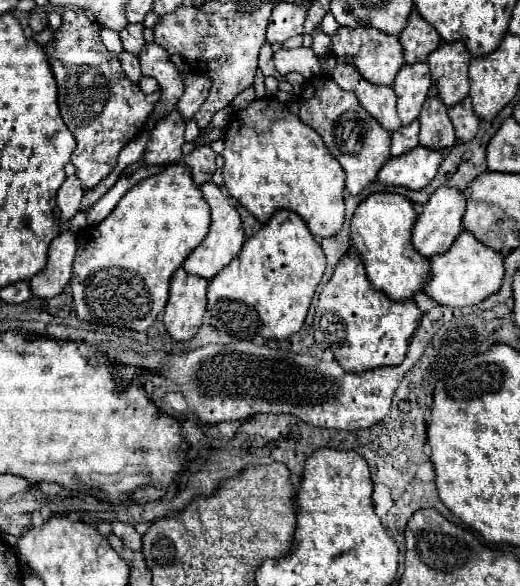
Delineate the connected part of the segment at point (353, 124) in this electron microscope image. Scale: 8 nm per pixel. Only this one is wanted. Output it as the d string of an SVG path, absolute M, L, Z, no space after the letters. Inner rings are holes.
M317 76L305 84L299 98L299 118L303 124L321 134L329 152L343 166L347 174L345 186L353 196L361 194L361 190L375 180L381 166L391 158L391 134L383 130L383 126L375 118L371 118L371 114L367 114L363 106L359 106L355 94L341 90L331 76Z

